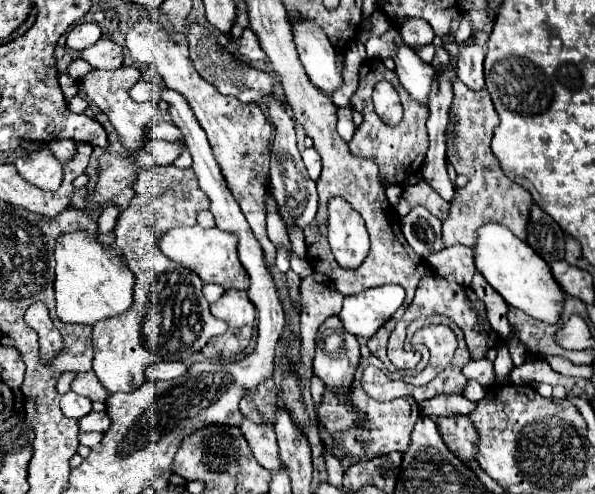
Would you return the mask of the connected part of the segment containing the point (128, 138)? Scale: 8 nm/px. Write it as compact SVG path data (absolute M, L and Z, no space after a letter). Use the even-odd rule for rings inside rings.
M121 66L121 68L111 70L111 72L107 72L107 70L91 70L91 72L81 80L81 92L83 92L85 96L89 96L89 98L93 100L93 104L95 104L101 112L105 112L105 114L109 116L113 128L115 128L117 134L119 134L119 140L121 140L127 156L135 154L137 150L141 150L141 148L145 146L145 142L147 142L147 138L149 138L149 126L147 126L147 124L149 124L149 122L155 118L155 114L157 114L155 102L147 102L147 106L145 106L145 104L137 104L137 102L133 102L133 100L129 98L129 90L131 90L131 86L139 80L139 76L141 76L141 72L139 72L137 68L133 68L133 66Z

